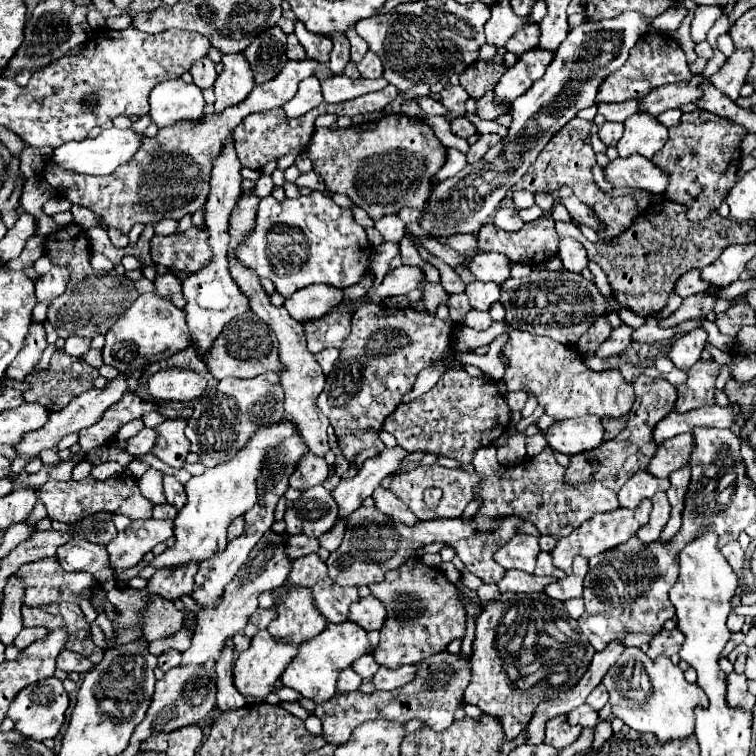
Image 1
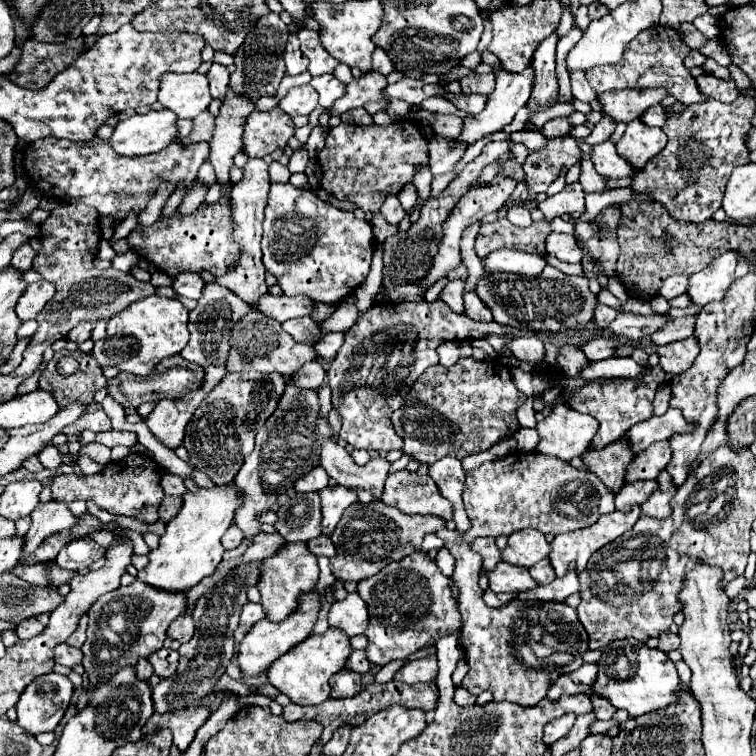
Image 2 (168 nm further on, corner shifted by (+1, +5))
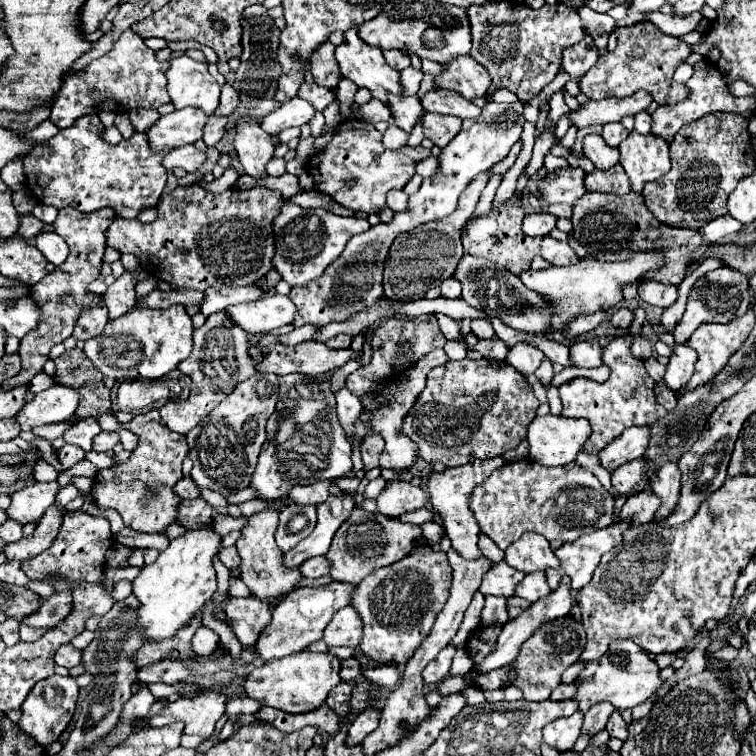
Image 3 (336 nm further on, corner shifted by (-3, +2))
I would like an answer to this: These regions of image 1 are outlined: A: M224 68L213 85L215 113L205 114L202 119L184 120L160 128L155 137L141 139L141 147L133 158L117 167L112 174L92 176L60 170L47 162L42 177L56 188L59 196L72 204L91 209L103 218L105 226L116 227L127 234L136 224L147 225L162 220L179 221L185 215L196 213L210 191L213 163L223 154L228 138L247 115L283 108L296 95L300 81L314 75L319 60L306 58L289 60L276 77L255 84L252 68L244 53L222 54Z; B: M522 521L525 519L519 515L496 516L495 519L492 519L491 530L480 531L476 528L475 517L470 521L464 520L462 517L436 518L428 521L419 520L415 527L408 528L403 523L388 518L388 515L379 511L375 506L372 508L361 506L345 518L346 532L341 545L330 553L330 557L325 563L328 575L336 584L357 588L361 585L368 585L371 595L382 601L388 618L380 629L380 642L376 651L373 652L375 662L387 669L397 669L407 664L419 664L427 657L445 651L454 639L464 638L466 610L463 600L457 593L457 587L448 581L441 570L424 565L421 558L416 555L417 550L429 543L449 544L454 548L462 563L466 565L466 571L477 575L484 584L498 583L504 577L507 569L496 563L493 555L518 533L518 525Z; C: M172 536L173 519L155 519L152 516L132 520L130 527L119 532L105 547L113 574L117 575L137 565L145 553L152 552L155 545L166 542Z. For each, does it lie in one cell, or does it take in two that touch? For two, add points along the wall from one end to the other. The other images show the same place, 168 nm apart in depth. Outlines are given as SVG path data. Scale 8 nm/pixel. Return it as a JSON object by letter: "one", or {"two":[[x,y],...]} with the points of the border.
{"A":{"two":[[254,83],[249,93],[242,100],[215,112]]},"B":{"two":[[415,555],[409,556],[398,566],[389,570],[379,582],[368,585]]},"C":"one"}

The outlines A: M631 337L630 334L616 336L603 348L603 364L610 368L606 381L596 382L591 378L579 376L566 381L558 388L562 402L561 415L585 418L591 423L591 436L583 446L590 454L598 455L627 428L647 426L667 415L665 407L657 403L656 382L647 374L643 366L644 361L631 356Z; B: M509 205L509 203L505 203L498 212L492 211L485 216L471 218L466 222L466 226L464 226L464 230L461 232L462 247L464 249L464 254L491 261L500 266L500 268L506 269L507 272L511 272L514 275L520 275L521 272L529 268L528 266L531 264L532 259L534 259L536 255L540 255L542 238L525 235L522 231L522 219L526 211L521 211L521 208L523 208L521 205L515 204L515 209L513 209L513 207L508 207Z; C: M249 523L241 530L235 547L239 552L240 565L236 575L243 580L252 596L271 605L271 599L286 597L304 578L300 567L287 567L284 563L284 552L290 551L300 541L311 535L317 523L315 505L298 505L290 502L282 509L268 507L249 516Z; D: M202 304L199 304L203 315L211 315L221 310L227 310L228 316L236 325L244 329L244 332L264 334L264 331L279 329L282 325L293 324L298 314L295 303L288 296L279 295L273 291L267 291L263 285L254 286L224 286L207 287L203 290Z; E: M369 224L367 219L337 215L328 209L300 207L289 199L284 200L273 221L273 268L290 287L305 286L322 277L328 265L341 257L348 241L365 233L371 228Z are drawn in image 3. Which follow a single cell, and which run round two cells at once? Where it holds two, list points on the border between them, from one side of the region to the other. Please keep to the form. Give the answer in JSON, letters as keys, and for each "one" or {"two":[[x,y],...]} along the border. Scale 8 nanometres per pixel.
{"A":"one","B":"one","C":{"two":[[281,509],[273,536],[275,543],[284,551]]},"D":{"two":[[267,292],[255,300],[231,304],[227,309]]},"E":"one"}

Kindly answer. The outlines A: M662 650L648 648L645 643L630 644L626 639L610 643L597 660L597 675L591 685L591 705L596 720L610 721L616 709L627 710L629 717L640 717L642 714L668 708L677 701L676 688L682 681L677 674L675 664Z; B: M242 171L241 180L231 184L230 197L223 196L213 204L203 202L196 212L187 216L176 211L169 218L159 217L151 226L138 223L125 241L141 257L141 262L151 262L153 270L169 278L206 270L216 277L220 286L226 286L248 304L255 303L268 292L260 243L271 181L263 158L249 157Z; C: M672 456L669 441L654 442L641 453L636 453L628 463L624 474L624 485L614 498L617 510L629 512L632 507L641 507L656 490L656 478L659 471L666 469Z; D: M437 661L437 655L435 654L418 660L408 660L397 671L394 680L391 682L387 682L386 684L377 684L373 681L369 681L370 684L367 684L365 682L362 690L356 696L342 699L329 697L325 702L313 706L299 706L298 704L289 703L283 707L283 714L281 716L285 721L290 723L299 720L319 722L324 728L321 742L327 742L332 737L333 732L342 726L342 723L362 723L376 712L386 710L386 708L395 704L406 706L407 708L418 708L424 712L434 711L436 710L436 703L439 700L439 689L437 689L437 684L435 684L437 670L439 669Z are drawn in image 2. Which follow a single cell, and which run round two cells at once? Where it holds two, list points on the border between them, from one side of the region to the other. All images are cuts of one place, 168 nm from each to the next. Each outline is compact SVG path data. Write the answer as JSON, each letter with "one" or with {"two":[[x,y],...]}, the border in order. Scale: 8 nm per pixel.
{"A":{"two":[[591,696],[604,697],[615,709]]},"B":{"two":[[230,196],[232,238],[240,246],[240,255],[233,267],[216,277]]},"C":{"two":[[655,480],[638,480],[624,484]]},"D":{"two":[[393,681],[401,681],[407,684],[434,682]]}}

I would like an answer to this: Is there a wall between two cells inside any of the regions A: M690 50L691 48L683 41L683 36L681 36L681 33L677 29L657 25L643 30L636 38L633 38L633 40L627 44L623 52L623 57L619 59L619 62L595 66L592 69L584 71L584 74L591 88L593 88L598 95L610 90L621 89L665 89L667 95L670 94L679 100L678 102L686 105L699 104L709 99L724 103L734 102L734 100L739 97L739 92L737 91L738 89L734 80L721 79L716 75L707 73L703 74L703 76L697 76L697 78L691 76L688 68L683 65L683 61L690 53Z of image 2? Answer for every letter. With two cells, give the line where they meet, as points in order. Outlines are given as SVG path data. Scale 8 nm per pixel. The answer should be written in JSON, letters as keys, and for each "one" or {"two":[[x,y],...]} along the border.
{"A":{"two":[[696,78],[695,85],[705,96],[710,98]]}}

